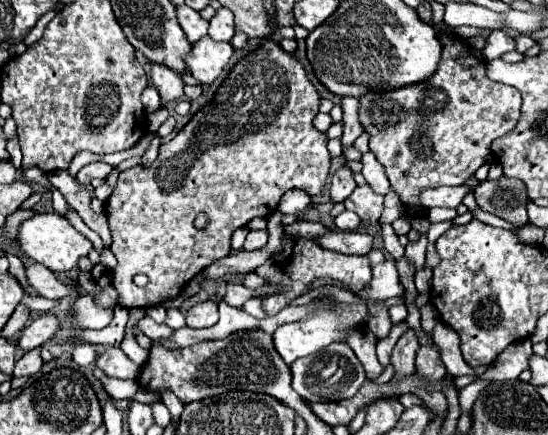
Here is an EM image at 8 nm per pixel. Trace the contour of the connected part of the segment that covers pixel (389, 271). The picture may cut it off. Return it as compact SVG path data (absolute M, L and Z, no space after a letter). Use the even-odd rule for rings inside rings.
M385 260L373 268L373 280L369 284L369 290L365 294L357 294L359 298L373 298L373 300L383 300L391 296L401 296L403 286L397 276L397 268L393 260Z

